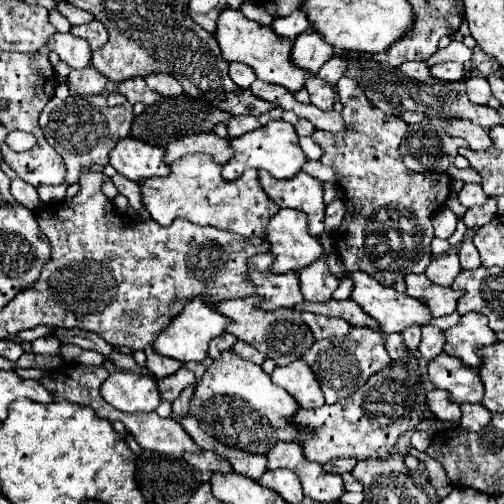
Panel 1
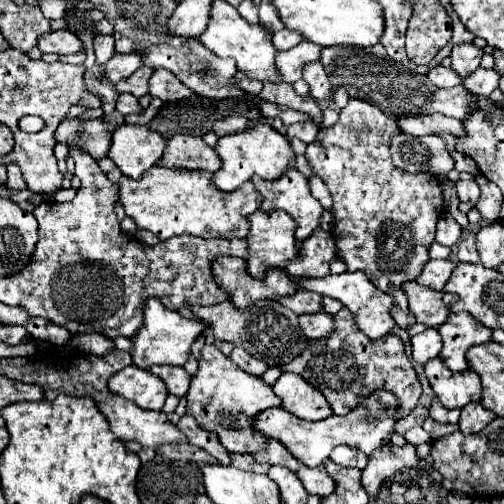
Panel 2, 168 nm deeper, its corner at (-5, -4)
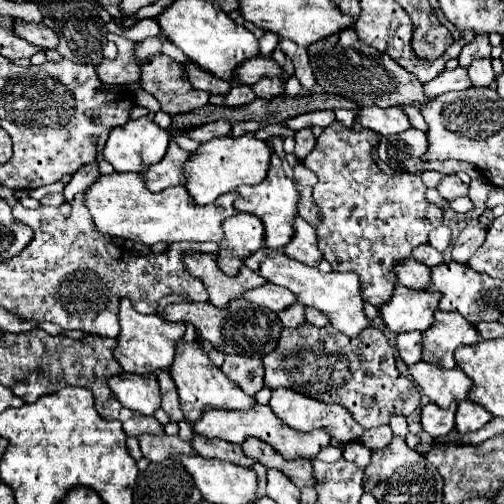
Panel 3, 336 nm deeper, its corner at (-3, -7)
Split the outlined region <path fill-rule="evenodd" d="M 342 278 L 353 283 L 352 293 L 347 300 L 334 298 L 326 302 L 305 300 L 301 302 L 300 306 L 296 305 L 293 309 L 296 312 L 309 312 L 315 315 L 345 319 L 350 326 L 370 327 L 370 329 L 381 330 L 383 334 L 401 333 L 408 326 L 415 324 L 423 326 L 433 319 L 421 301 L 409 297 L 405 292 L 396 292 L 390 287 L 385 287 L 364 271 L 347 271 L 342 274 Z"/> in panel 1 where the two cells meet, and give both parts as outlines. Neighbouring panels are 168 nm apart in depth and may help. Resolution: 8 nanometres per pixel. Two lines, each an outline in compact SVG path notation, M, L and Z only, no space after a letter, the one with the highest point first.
M347 271L347 273L342 274L342 278L346 278L353 283L349 299L357 303L366 315L376 321L383 334L401 333L408 326L415 324L423 326L433 319L429 310L425 308L424 304L421 304L421 301L409 297L405 292L396 292L390 287L385 287L364 271Z
M331 298L326 302L313 302L305 300L300 306L293 308L296 312L309 312L315 315L325 315L326 317L345 319L350 326L370 327L370 329L380 330L376 321L366 315L357 303L352 299L336 300Z

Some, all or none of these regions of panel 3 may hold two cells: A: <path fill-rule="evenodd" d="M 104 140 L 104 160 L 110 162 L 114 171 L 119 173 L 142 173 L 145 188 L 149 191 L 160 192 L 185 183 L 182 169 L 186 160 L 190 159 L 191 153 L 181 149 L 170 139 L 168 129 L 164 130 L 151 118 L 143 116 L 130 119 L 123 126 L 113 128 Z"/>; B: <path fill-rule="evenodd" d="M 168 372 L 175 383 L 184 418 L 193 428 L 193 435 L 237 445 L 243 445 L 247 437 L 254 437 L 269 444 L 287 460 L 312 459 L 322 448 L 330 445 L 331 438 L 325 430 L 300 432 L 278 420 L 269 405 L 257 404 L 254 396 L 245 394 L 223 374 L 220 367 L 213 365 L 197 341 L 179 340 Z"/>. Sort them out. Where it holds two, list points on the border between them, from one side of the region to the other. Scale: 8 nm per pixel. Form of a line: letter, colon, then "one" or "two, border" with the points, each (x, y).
A: two, border (170, 139), (166, 152), (162, 157), (158, 161), (151, 163), (141, 172)
B: two, border (256, 403), (246, 409), (211, 408), (191, 423)

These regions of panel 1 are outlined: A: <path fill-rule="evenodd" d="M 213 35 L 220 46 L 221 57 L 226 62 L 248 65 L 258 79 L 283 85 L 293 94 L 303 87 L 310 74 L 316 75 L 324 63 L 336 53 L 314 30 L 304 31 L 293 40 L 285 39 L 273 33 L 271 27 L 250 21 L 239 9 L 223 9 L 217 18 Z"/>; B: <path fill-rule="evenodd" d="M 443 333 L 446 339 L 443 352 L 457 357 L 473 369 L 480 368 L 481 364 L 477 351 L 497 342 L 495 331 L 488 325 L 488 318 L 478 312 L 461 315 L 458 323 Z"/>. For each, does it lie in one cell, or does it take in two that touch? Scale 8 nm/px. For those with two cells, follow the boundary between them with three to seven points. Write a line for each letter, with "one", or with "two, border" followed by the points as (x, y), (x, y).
A: two, border (293, 40), (289, 55), (290, 60), (310, 73)
B: one

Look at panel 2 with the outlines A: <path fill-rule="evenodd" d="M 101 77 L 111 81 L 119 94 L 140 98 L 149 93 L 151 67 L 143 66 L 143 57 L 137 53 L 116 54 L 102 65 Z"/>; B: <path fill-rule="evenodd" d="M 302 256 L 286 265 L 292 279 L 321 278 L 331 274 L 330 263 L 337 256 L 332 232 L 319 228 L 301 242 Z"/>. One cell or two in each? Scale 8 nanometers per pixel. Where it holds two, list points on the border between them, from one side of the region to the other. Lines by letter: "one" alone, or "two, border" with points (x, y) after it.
A: two, border (142, 66), (128, 76), (114, 84)
B: one

